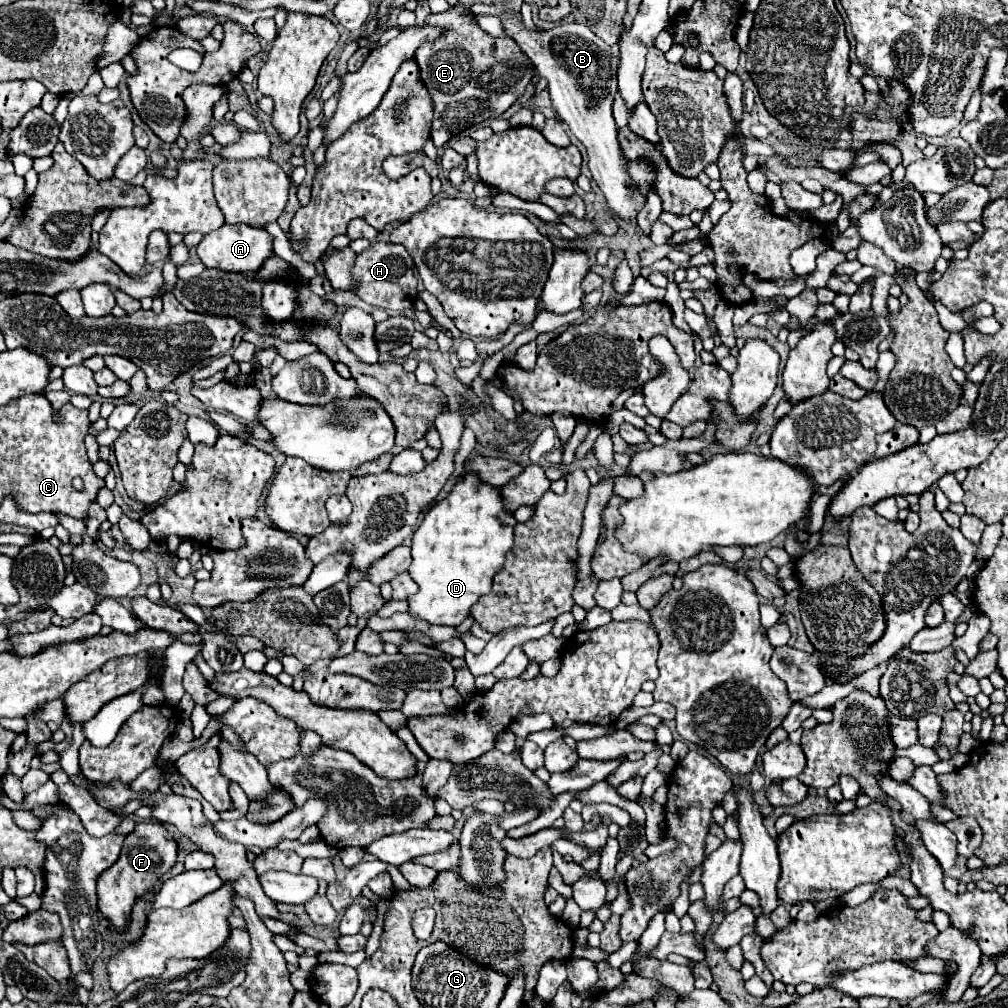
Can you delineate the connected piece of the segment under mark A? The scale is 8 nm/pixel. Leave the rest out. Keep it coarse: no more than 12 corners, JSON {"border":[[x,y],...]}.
{"border":[[225,224],[199,242],[207,268],[255,274],[273,236]]}

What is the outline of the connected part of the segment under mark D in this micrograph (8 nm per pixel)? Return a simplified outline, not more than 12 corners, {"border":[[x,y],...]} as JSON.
{"border":[[475,474],[413,534],[409,614],[459,626],[515,518]]}

